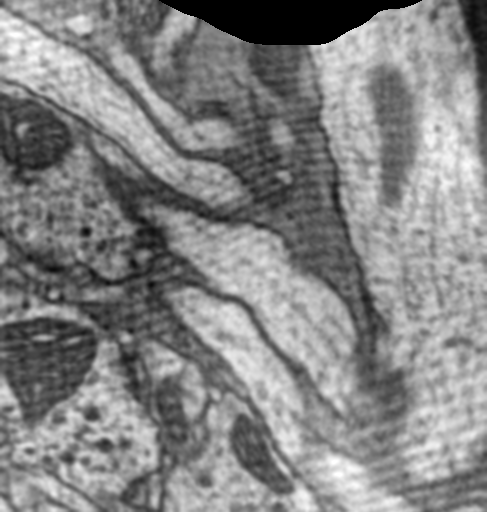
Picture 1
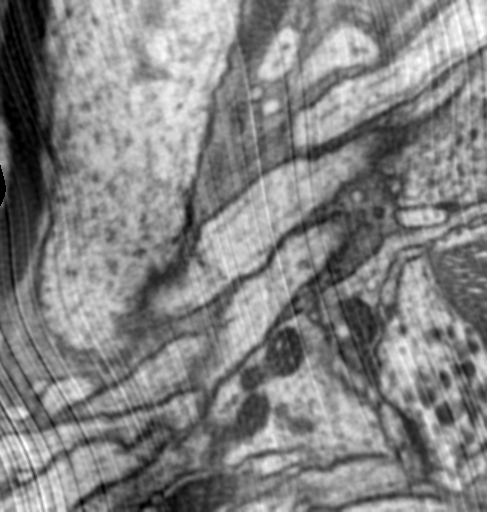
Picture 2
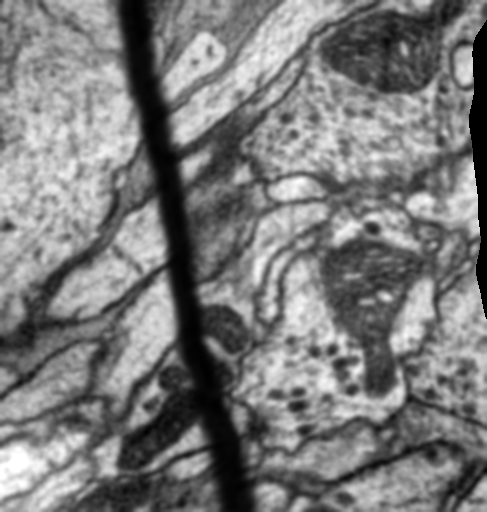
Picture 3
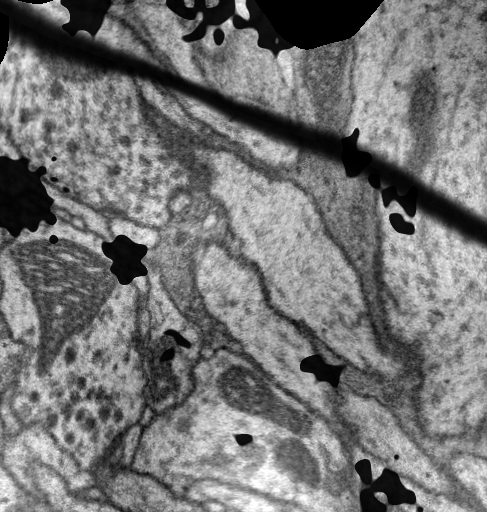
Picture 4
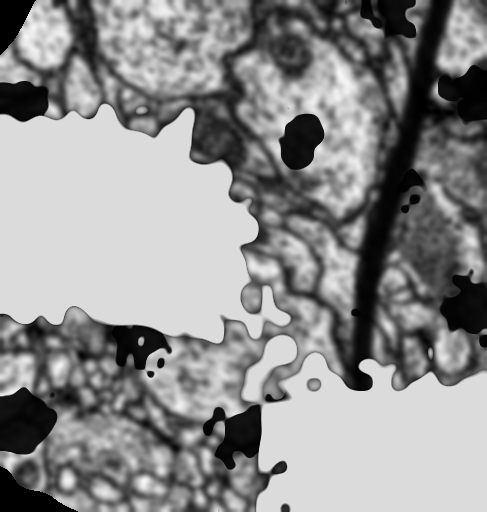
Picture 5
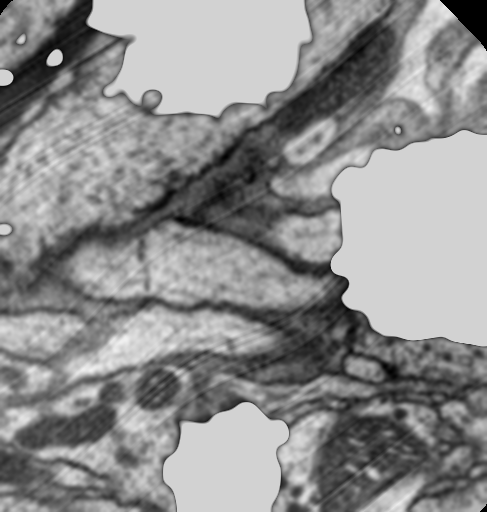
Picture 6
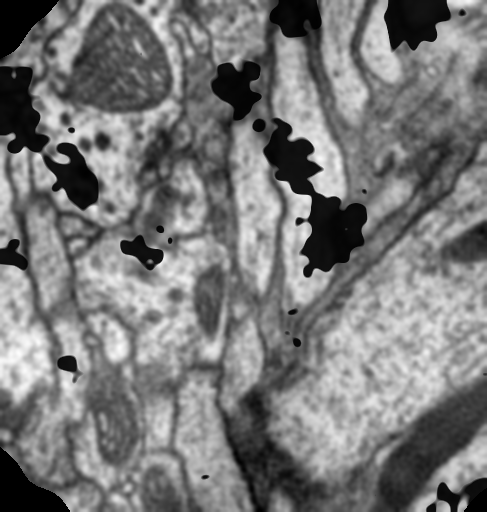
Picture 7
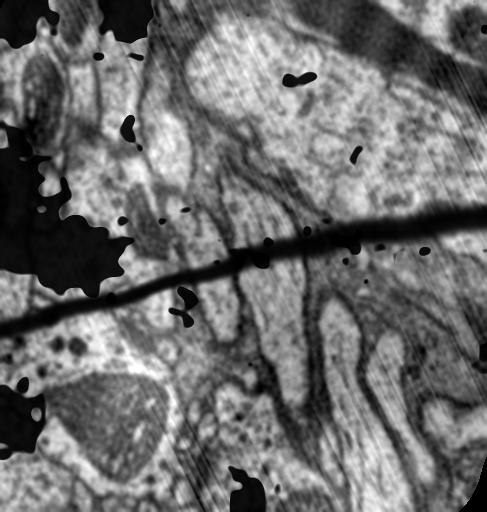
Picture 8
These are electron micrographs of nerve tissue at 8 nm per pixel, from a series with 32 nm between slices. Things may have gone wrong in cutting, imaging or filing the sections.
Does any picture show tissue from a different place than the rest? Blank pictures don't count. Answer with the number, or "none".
5

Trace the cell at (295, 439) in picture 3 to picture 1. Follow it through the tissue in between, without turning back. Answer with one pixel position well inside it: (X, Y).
(68, 397)

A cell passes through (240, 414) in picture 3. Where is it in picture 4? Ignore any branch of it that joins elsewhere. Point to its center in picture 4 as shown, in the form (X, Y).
(131, 440)

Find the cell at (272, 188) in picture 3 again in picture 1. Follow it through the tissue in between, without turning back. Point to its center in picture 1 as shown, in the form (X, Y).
(97, 294)

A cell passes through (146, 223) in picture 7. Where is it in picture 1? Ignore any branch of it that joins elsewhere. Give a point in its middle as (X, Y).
(179, 387)

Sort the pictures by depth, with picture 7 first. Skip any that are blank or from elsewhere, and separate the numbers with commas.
7, 8, 1, 4, 2, 6, 3

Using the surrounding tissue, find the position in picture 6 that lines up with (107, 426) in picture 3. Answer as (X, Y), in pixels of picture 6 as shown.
(35, 396)

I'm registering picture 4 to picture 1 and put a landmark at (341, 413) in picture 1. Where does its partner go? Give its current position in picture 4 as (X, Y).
(355, 363)

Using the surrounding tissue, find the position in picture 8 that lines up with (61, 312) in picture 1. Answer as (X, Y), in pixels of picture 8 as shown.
(170, 428)

